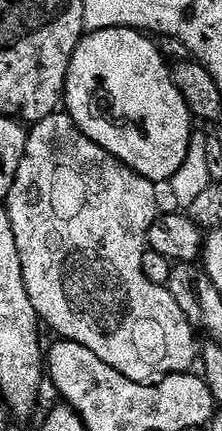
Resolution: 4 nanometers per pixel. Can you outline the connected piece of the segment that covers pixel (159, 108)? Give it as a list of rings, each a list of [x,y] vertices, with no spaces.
[[[131,27],[88,31],[74,49],[74,57],[66,73],[62,103],[66,114],[76,123],[82,134],[90,137],[90,141],[102,145],[106,153],[110,153],[151,183],[167,184],[187,158],[194,138],[192,110],[174,85],[169,60],[165,59],[155,42],[143,31],[133,31]]]

